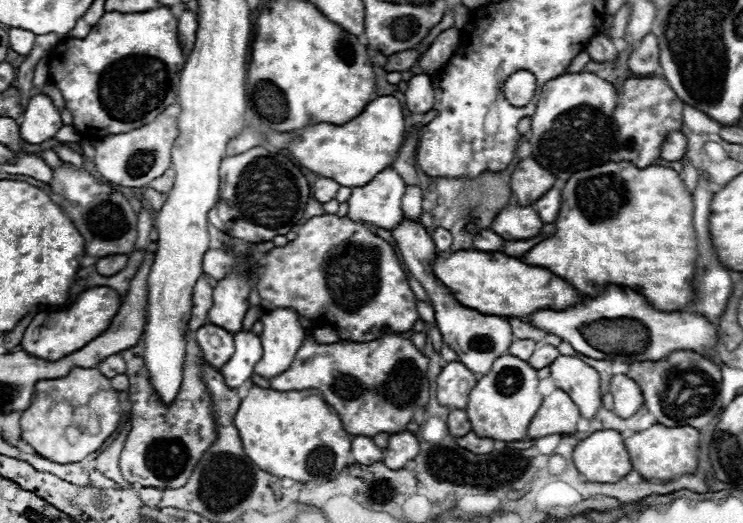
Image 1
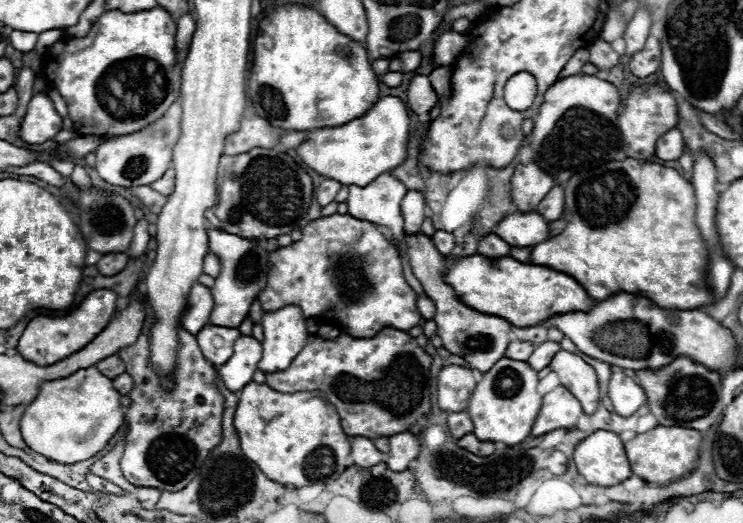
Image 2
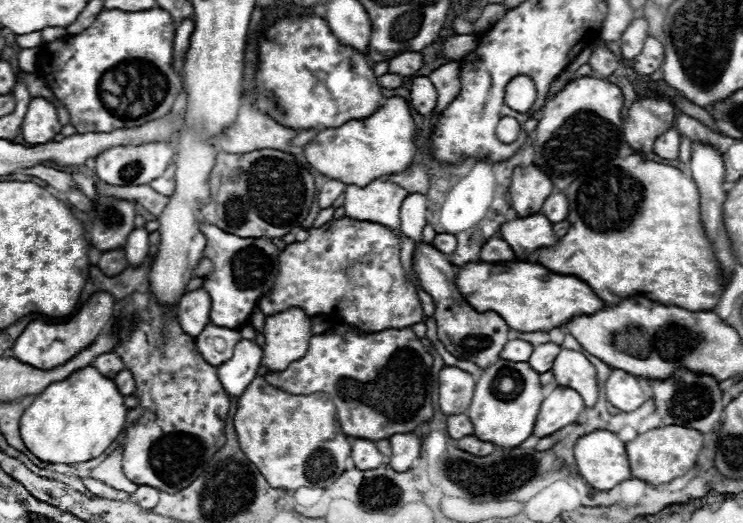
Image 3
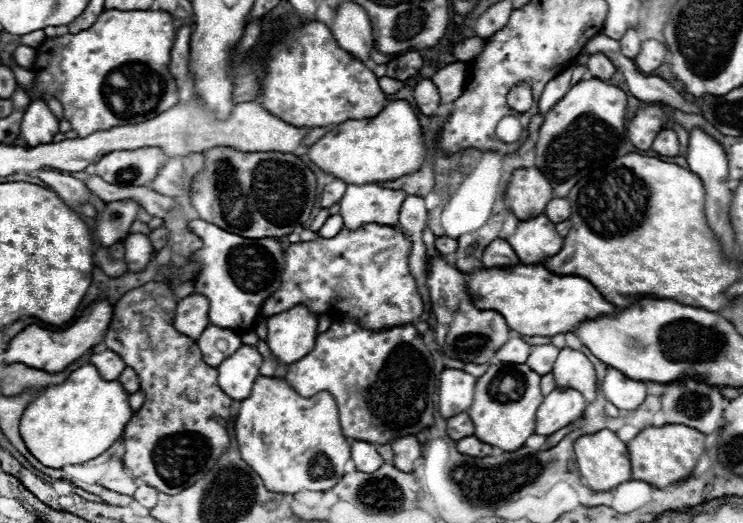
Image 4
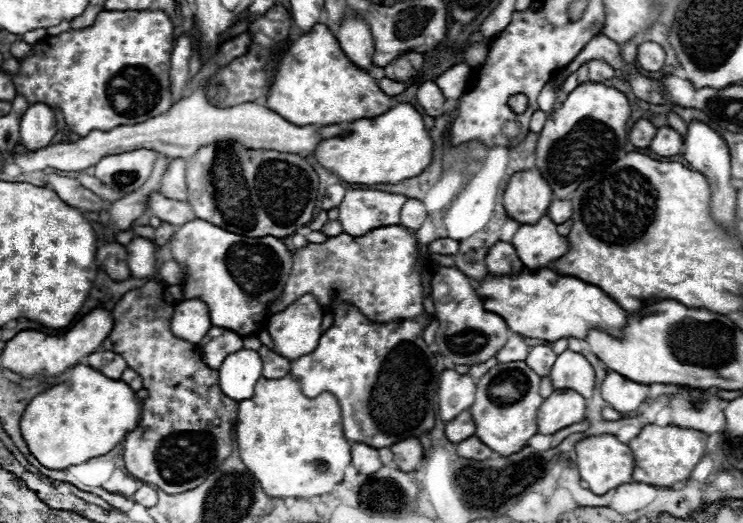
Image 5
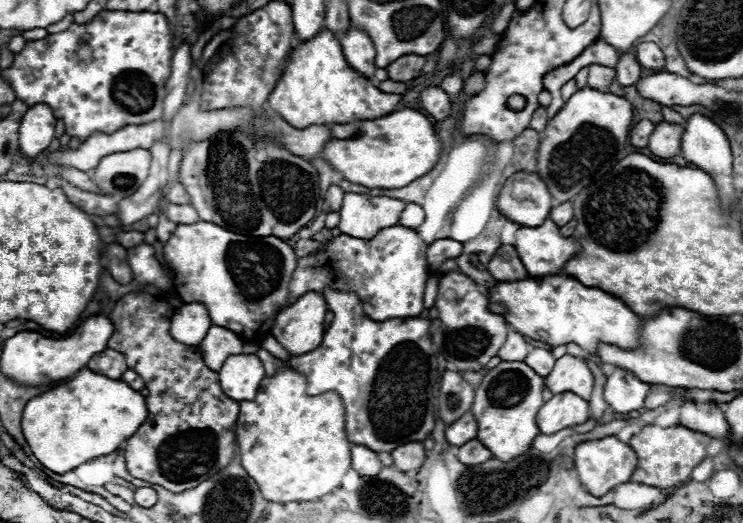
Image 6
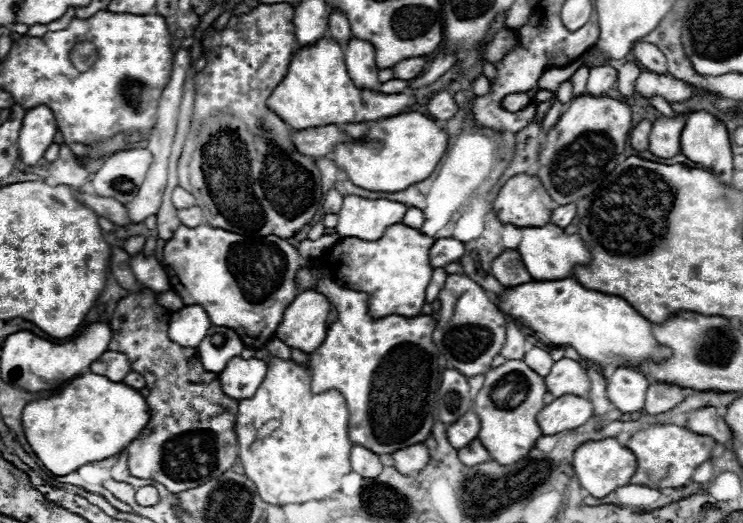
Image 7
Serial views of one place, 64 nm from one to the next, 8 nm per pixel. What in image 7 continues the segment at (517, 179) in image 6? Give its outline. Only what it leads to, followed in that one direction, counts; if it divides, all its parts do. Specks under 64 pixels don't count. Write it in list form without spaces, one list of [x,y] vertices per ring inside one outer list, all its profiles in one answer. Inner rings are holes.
[[[528,174],[512,176],[494,200],[500,222],[518,228],[538,228],[548,224],[554,208],[556,202],[552,202],[542,182]]]

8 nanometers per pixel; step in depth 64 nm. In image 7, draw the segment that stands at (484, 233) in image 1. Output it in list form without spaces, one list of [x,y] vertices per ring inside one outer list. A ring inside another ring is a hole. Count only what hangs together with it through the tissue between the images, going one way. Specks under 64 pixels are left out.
[[[506,248],[494,262],[492,262],[492,274],[500,280],[502,286],[518,286],[524,282],[530,282],[532,276],[520,262],[520,254],[516,250]]]

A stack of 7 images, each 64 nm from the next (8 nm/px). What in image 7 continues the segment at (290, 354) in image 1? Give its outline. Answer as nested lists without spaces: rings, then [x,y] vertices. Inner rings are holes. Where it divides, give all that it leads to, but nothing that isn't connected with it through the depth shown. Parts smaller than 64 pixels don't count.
[[[316,290],[298,292],[294,302],[284,310],[282,322],[276,328],[276,338],[286,346],[302,352],[316,350],[326,338],[326,318],[330,302]]]

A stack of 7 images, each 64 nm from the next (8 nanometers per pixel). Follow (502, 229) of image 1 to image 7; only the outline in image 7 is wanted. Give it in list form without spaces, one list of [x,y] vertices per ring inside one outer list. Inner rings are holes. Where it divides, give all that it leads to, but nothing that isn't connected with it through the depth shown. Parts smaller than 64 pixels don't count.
[[[540,226],[540,230],[522,230],[522,242],[518,246],[522,262],[526,264],[534,280],[556,280],[572,276],[572,266],[590,262],[590,254],[578,234],[564,234],[558,226]]]

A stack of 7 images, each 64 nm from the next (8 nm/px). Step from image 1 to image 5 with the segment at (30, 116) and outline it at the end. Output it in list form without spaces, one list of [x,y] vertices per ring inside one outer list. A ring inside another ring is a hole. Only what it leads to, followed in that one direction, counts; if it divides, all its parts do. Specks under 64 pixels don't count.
[[[30,104],[20,124],[20,138],[28,150],[44,148],[52,142],[56,134],[56,118],[48,104]]]

